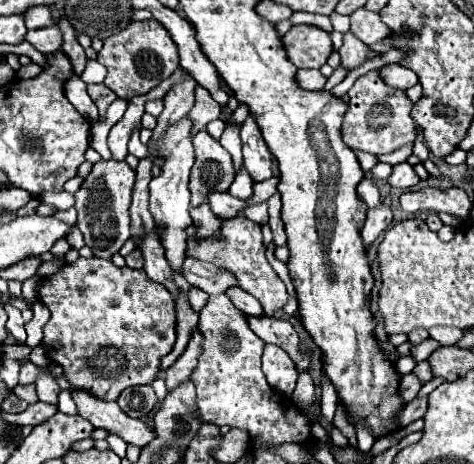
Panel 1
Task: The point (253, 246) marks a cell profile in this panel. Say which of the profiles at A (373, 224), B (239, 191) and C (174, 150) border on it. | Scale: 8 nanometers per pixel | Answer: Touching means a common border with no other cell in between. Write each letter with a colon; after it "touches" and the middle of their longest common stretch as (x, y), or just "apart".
A: apart
B: apart
C: touches (185, 248)

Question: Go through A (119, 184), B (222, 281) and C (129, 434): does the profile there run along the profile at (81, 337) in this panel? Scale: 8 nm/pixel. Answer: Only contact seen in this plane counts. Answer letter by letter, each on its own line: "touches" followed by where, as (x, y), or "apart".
A: touches (101, 257)
B: apart
C: touches (93, 394)

